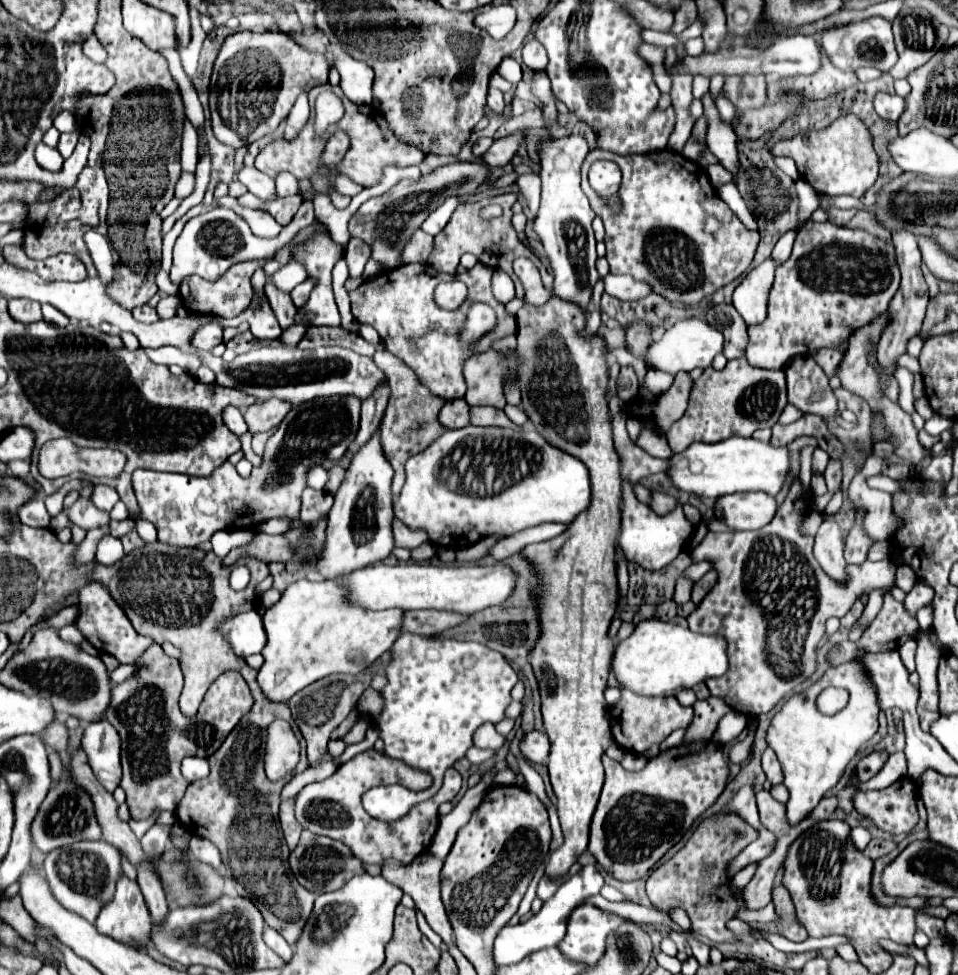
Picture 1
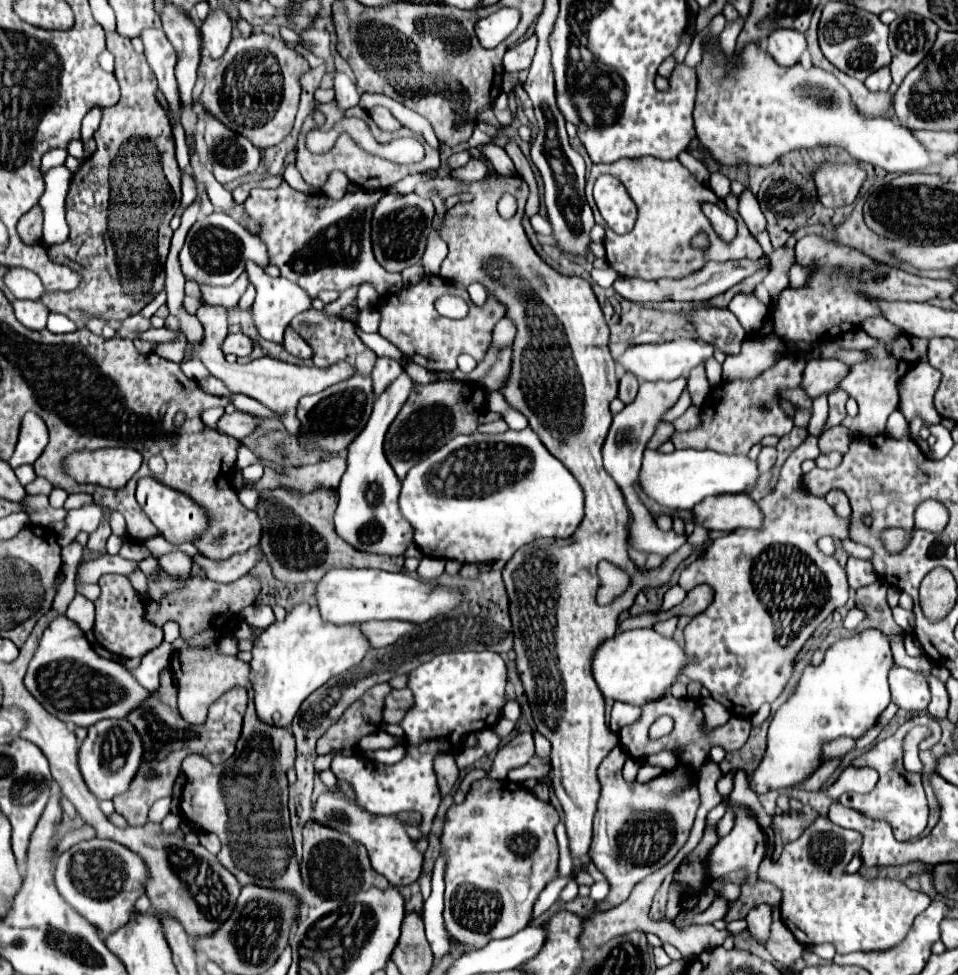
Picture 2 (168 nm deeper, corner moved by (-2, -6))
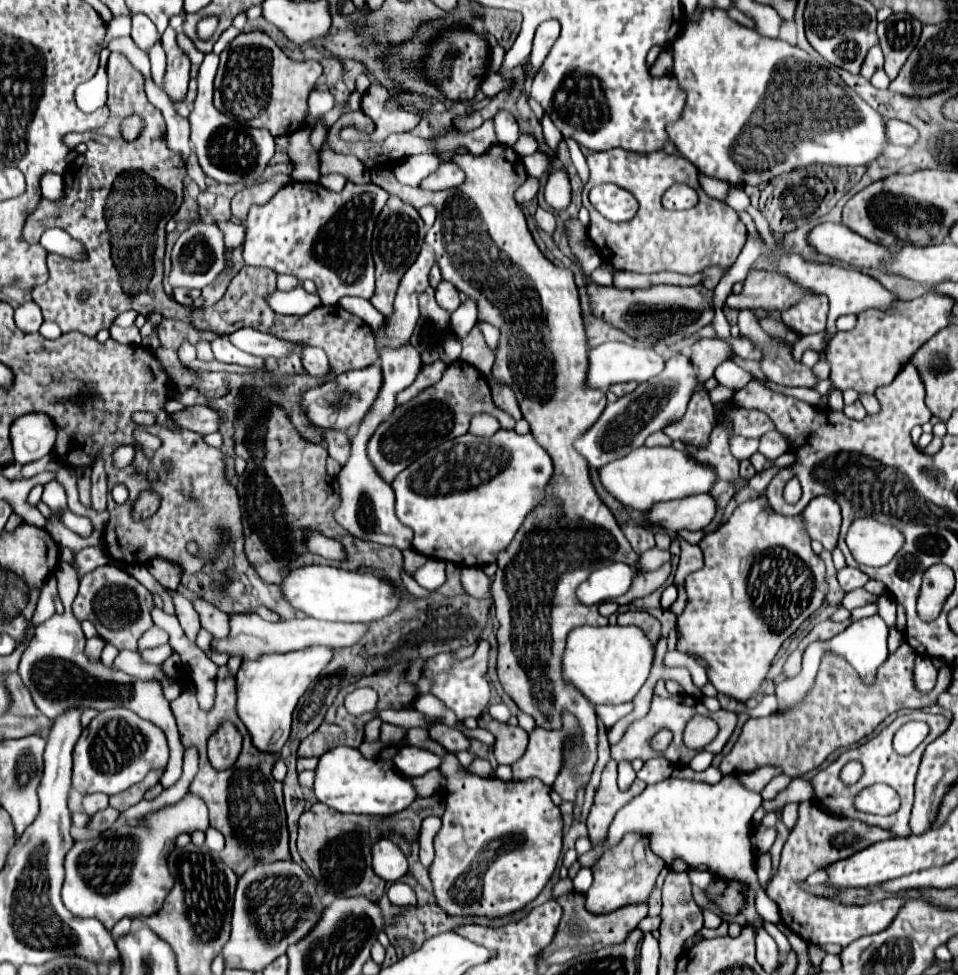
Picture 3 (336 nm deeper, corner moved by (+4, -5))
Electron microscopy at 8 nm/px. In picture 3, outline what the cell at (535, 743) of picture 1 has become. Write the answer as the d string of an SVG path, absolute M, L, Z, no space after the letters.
M487 715L483 719L479 719L479 723L483 727L487 727L495 737L495 759L497 763L505 763L511 765L517 759L521 759L525 755L527 749L527 733L519 727L519 725L509 725L509 723L497 723L493 719L489 719Z

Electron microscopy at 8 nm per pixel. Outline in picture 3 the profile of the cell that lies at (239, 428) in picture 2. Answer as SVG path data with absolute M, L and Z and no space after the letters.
M201 405L187 407L185 411L173 413L171 417L173 417L173 421L175 421L179 427L197 431L197 433L201 433L201 435L219 431L219 421L221 421L221 417L219 417L217 411L213 411L211 407L201 407Z

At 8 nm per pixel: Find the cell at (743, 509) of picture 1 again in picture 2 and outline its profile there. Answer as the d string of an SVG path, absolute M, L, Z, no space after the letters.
M745 494L707 496L693 510L695 524L705 530L733 532L735 528L759 528L763 514L755 508L755 502Z

